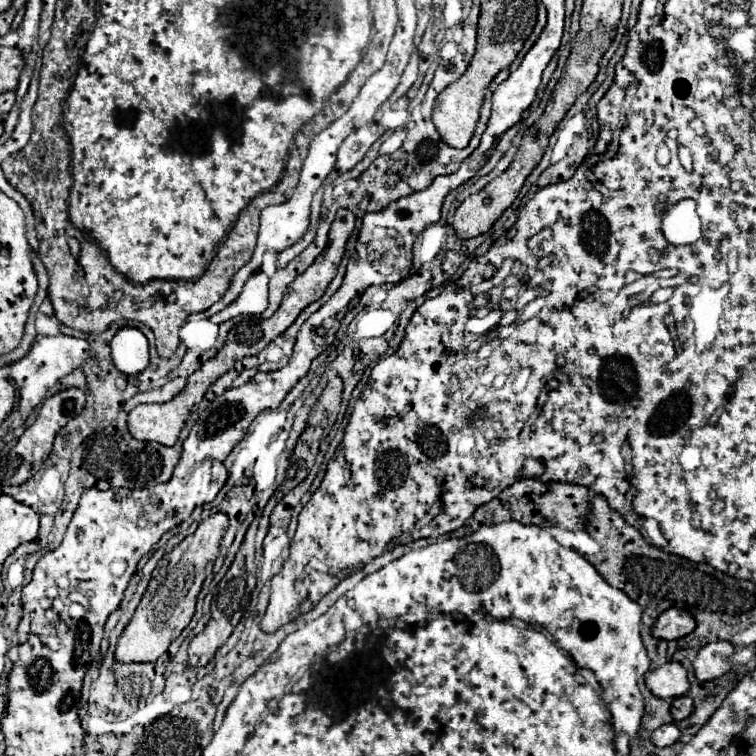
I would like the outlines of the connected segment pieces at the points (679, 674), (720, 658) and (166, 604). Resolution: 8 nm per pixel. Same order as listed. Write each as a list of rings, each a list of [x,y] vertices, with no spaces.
[[[666,662],[664,666],[652,670],[646,678],[646,686],[654,696],[678,698],[690,688],[686,668],[680,662]]]
[[[726,640],[706,644],[694,660],[696,678],[698,680],[716,680],[722,674],[726,674],[732,668],[732,654],[734,654],[734,648]]]
[[[212,514],[200,522],[198,530],[192,536],[186,536],[186,540],[180,542],[172,552],[164,554],[164,558],[158,562],[158,566],[152,572],[152,580],[132,620],[128,622],[128,626],[124,628],[120,636],[120,642],[116,646],[118,662],[154,662],[158,660],[168,650],[170,642],[178,638],[180,634],[178,630],[184,630],[190,624],[196,610],[196,596],[206,578],[206,566],[210,560],[216,560],[220,538],[224,536],[226,528],[228,528],[228,516]]]

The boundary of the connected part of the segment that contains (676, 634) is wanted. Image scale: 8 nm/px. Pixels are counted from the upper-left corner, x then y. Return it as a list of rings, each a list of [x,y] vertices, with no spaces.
[[[670,608],[656,618],[652,626],[652,636],[660,640],[678,640],[690,634],[694,628],[696,628],[696,620],[690,612],[680,608]]]

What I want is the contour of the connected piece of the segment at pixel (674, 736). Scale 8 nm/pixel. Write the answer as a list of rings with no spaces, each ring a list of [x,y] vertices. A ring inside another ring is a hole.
[[[664,724],[652,734],[652,742],[654,742],[654,746],[664,748],[664,746],[674,744],[678,740],[678,736],[680,736],[680,730],[674,724]]]

